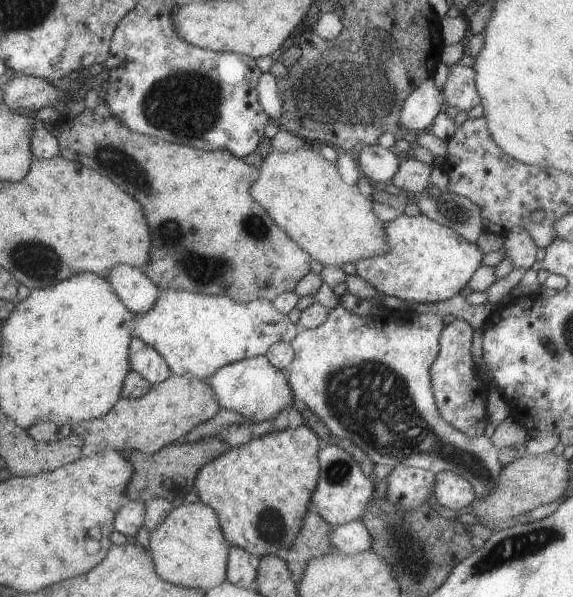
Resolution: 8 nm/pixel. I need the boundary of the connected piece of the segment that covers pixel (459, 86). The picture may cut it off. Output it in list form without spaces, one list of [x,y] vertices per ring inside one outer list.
[[[458,62],[447,66],[447,78],[440,88],[443,107],[454,106],[458,111],[468,111],[481,103],[475,88],[475,71]]]

